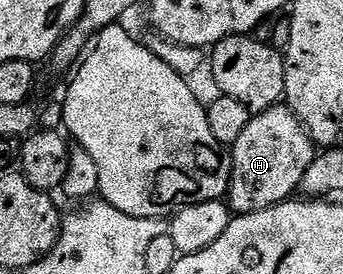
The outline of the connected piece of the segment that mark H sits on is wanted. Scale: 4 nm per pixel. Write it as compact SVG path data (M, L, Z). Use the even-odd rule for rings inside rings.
M275 106L251 115L248 126L244 126L244 134L236 138L228 156L231 213L259 212L291 199L301 189L304 174L308 166L312 166L315 155L314 141L289 108Z

